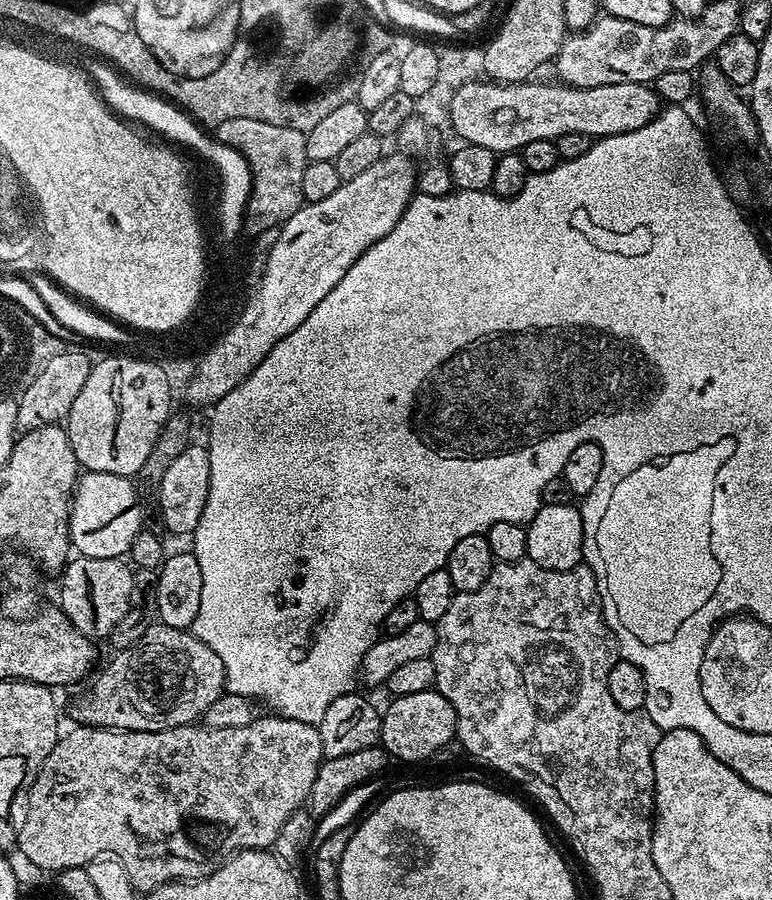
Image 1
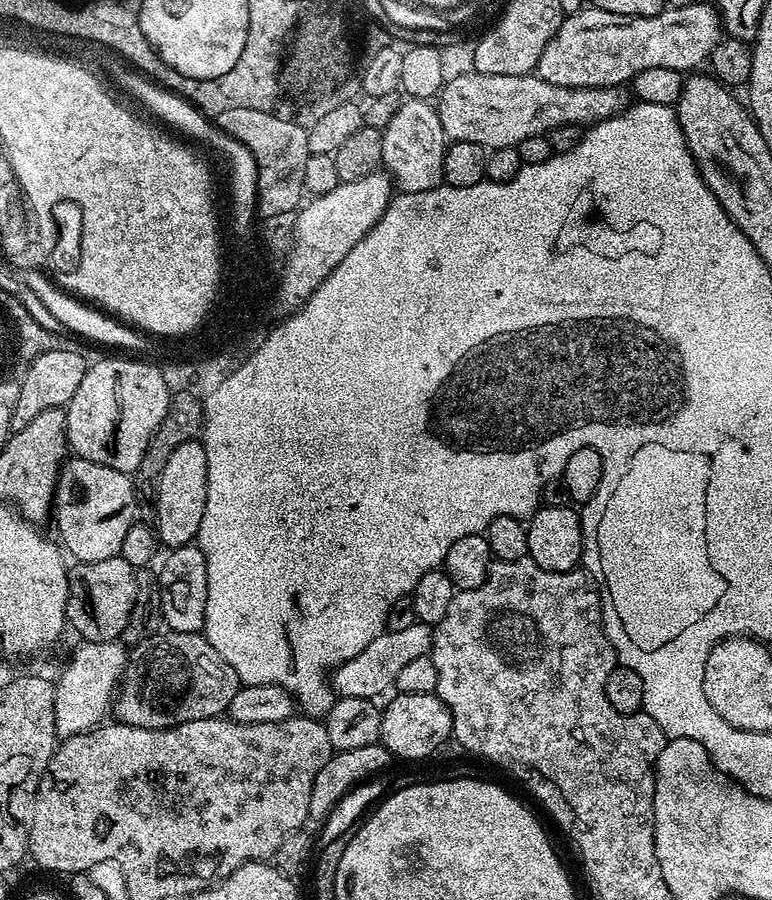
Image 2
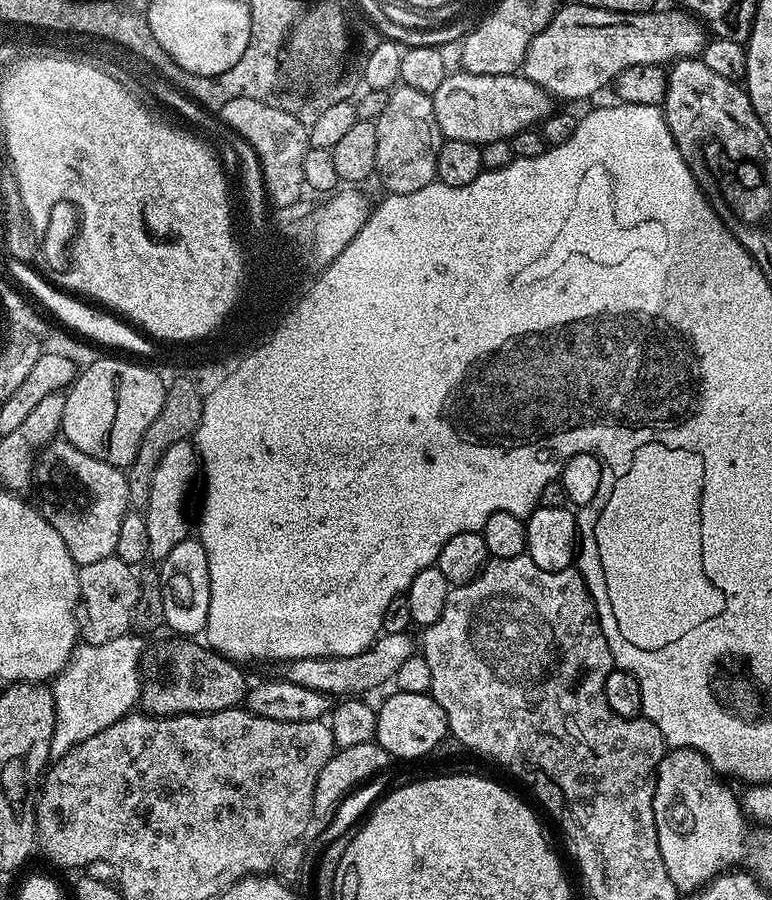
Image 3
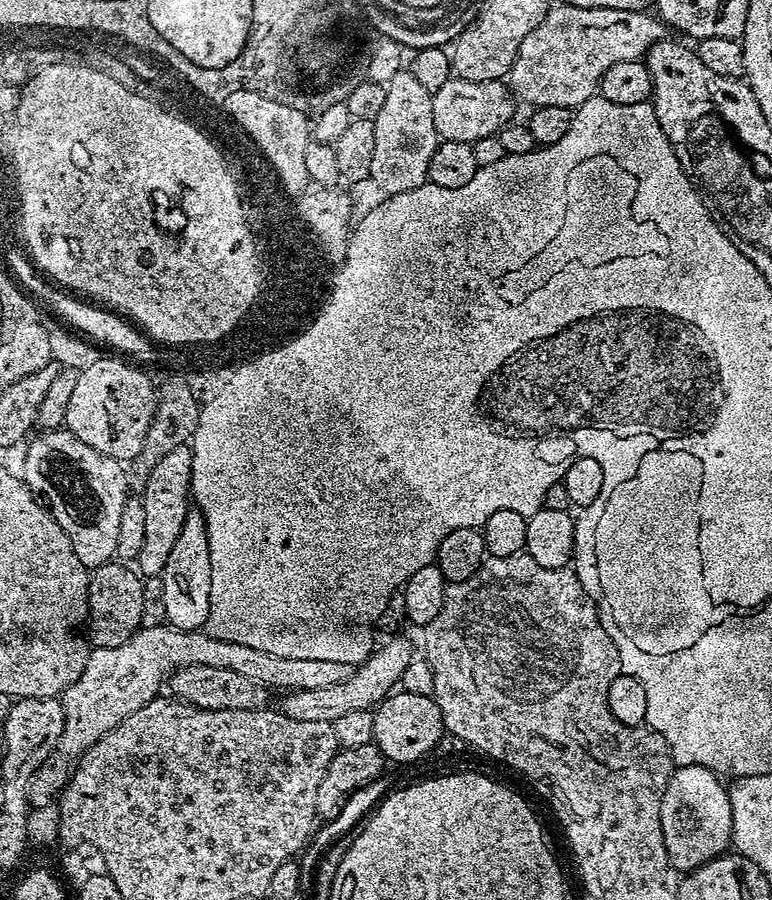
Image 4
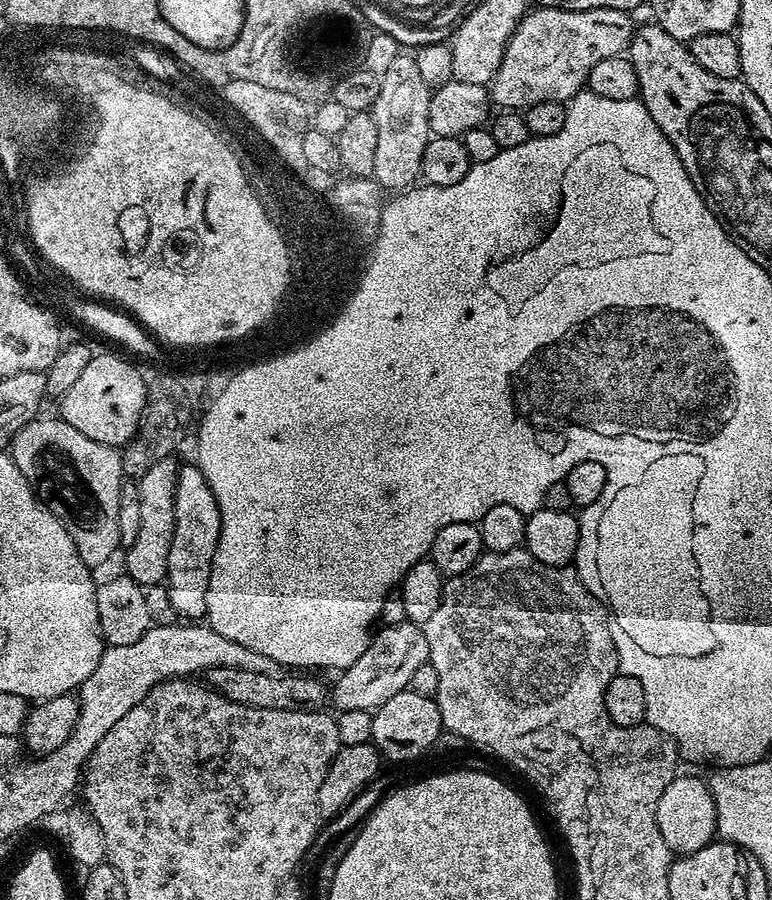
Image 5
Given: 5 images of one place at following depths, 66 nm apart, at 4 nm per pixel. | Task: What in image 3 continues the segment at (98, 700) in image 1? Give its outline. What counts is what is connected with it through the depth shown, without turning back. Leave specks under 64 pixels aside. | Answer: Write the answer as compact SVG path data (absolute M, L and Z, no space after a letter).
M171 638L147 649L142 661L139 707L147 715L185 716L199 712L221 712L243 705L250 687L240 673L241 665L192 638Z

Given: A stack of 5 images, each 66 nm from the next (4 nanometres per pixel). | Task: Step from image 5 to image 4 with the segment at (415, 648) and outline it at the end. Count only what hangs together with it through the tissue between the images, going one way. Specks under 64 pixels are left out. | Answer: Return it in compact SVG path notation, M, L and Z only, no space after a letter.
M404 634L389 635L385 644L375 649L367 660L353 667L350 678L338 682L334 686L326 686L322 690L294 690L285 692L279 698L278 710L286 714L286 718L299 718L302 722L322 722L337 720L349 710L372 710L399 685L402 670L410 666L414 658L412 644Z

